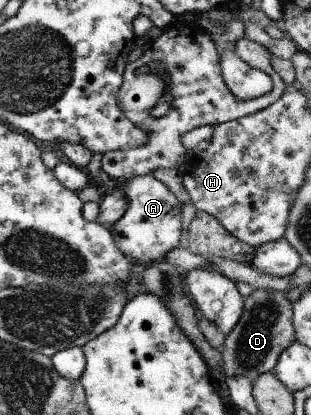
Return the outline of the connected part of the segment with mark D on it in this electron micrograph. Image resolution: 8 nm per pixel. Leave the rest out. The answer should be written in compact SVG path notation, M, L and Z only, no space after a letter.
M262 288L254 290L244 300L244 309L238 323L232 331L225 336L222 345L223 368L228 377L233 375L244 375L251 383L264 372L272 372L280 354L295 340L295 329L292 321L293 303L288 300L287 292Z

